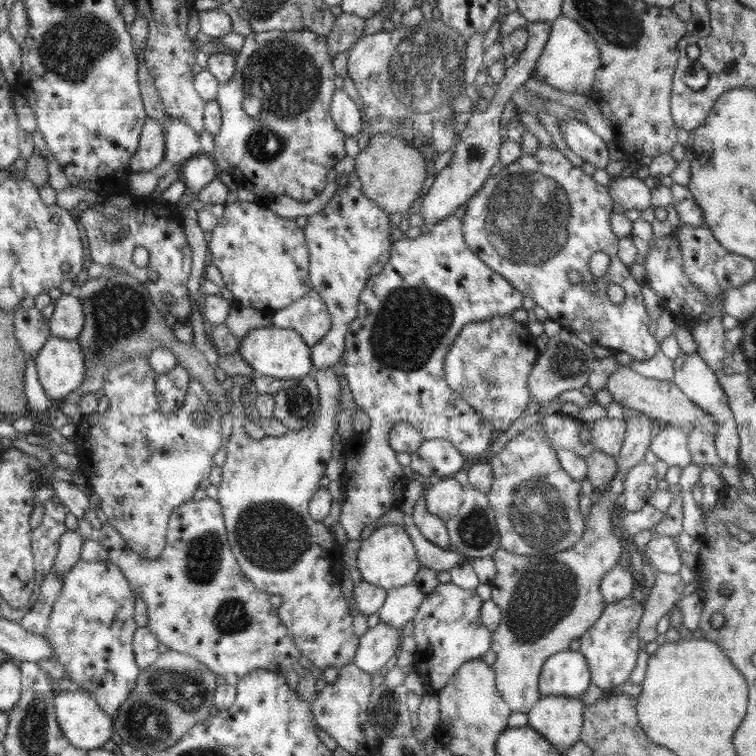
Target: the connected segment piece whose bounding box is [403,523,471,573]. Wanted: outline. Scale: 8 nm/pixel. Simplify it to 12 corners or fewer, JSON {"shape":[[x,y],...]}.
{"shape":[[403,525],[420,567],[449,572],[471,560]]}

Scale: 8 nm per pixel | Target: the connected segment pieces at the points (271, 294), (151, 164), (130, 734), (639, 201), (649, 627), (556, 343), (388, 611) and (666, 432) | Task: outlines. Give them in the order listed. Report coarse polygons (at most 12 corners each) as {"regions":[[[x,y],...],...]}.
{"regions":[[[224,205],[210,263],[235,303],[273,313],[311,291],[304,230]],[[144,121],[132,173],[152,170],[165,158],[165,131]],[[168,649],[113,732],[146,755],[210,718],[216,674]],[[638,177],[607,185],[618,210],[652,208],[652,189]],[[656,572],[637,635],[656,641],[656,625],[682,598],[679,574]],[[576,332],[549,338],[527,387],[541,408],[581,389],[597,359]],[[412,582],[388,591],[379,622],[401,630],[428,595]],[[664,425],[649,451],[669,468],[691,465],[687,432]]]}

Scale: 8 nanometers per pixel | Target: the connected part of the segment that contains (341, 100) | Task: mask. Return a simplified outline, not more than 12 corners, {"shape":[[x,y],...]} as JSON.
{"shape":[[341,90],[334,92],[331,117],[345,134],[362,130],[356,103]]}

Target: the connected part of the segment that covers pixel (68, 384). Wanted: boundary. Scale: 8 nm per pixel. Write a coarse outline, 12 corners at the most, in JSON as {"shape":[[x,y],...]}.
{"shape":[[48,337],[35,365],[44,392],[66,398],[84,380],[77,339]]}

